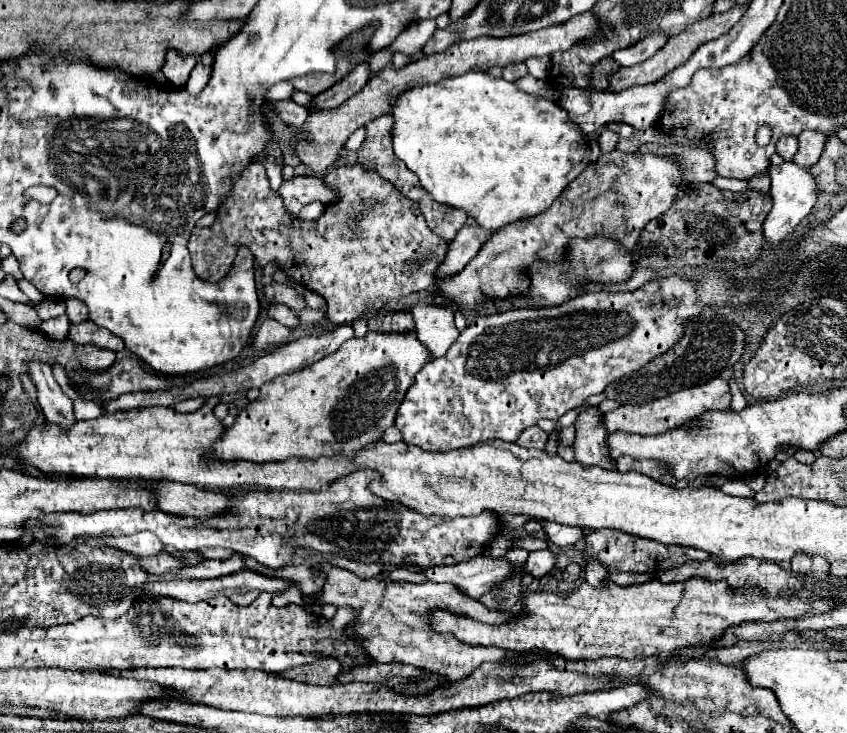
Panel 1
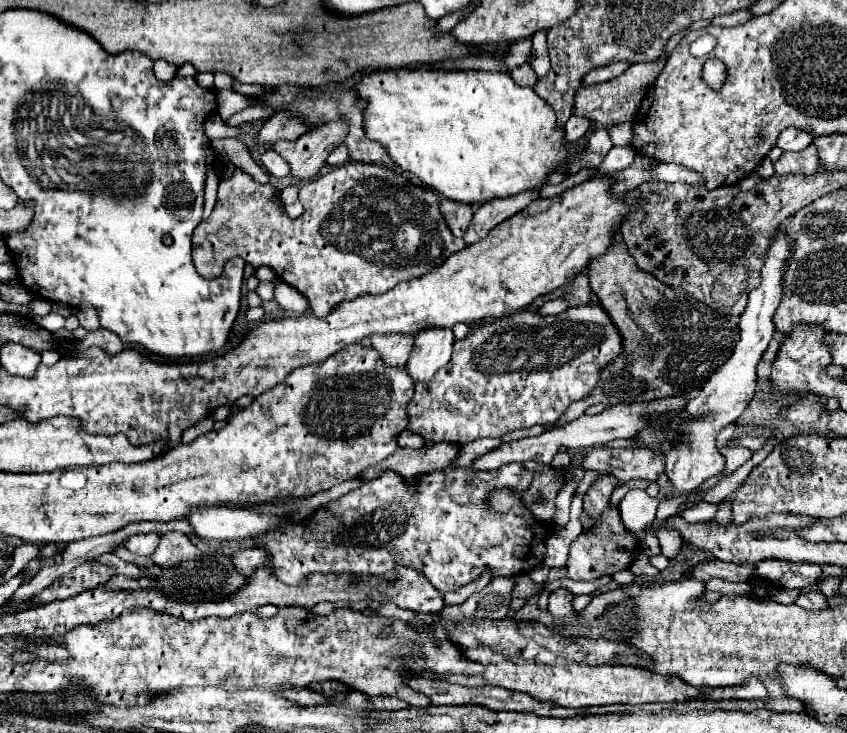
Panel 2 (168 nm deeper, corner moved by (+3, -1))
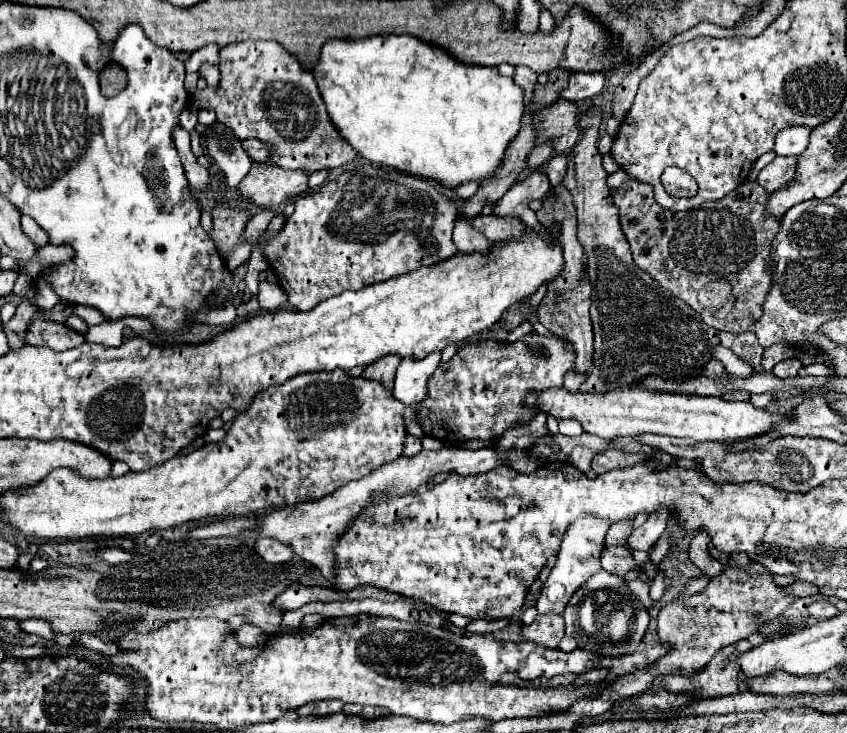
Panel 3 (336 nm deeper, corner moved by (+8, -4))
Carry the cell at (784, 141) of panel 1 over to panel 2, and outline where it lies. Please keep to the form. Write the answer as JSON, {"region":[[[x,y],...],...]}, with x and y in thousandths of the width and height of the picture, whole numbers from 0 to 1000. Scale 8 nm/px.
{"region":[[[932,173],[932,176],[922,179],[922,184],[917,190],[917,201],[924,206],[948,206],[957,192],[960,192],[957,181],[950,181],[941,173]]]}

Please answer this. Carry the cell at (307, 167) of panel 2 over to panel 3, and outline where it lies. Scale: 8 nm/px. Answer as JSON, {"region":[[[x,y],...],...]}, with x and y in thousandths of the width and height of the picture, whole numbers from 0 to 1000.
{"region":[[[302,221],[281,259],[307,284],[328,284],[364,259],[364,240],[361,232],[335,232],[321,221]]]}

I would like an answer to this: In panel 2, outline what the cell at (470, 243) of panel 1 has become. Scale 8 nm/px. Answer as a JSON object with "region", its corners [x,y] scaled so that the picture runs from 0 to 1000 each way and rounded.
{"region":[[[629,258],[629,263],[610,263],[610,269],[594,269],[587,274],[575,274],[568,280],[549,318],[549,332],[568,329],[584,307],[594,304],[599,296],[606,296],[608,291],[617,288],[627,274],[636,271],[636,258]]]}

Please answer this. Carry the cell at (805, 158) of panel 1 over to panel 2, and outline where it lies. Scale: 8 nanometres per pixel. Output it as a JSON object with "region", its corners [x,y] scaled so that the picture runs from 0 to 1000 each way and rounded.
{"region":[[[960,195],[941,209],[924,209],[915,222],[915,239],[960,239],[965,236],[967,228],[967,214],[965,214],[965,203],[960,201]]]}

